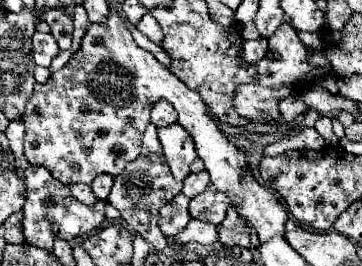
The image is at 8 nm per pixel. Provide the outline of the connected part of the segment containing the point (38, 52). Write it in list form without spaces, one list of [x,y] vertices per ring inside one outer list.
[[[35,33],[33,35],[33,57],[35,57],[35,63],[41,65],[41,67],[49,67],[53,57],[59,53],[59,47],[53,39],[51,33]]]

